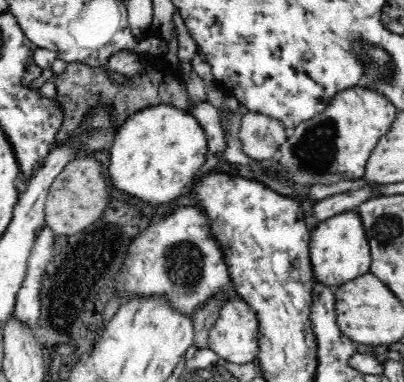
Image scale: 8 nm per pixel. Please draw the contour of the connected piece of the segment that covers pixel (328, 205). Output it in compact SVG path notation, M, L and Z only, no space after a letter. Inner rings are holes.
M373 183L362 190L326 196L312 204L311 212L315 220L324 221L340 212L355 209L366 200L373 198L371 188Z

